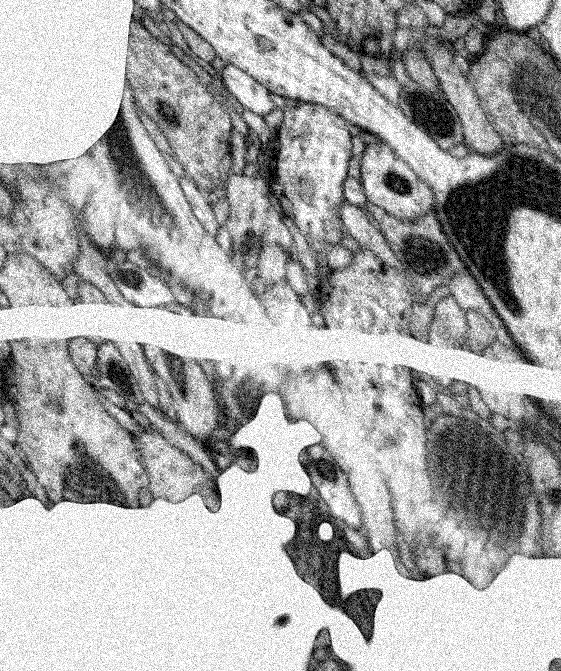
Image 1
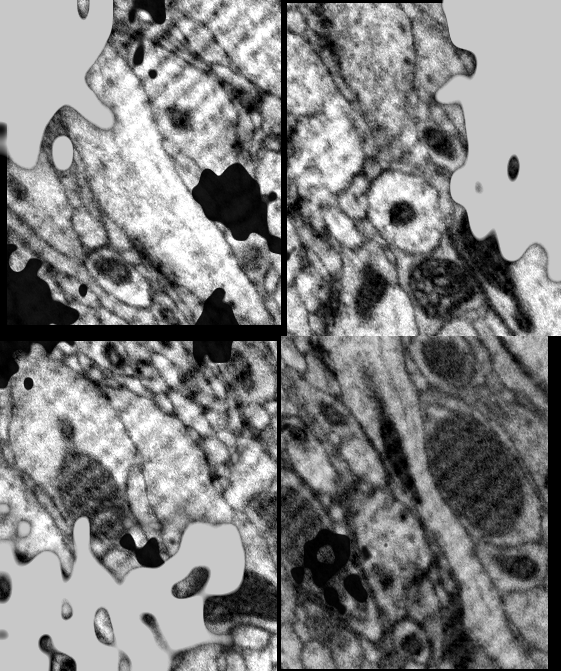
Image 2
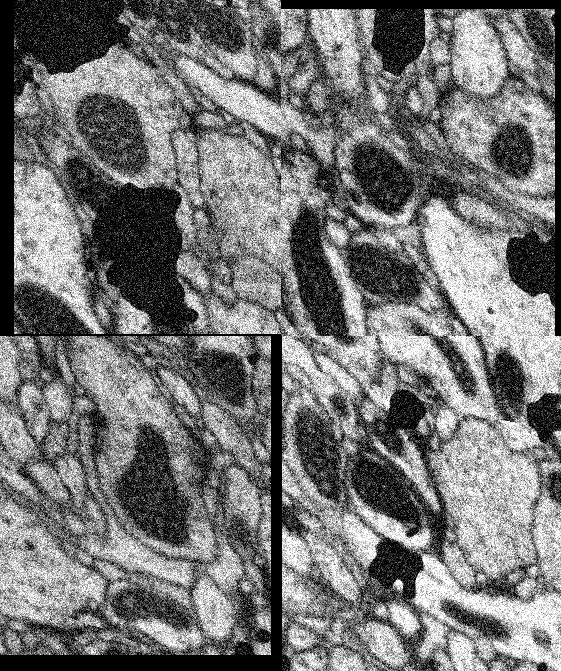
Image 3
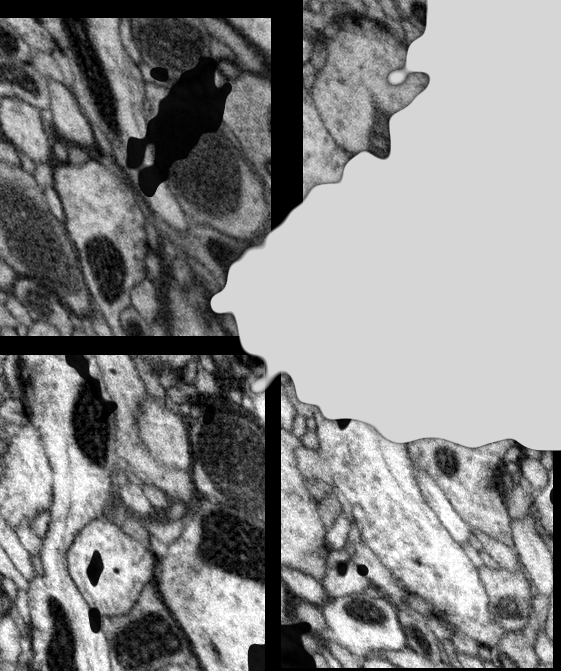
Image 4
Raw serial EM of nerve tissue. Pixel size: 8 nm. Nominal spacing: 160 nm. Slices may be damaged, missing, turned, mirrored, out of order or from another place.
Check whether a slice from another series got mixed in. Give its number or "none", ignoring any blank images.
none

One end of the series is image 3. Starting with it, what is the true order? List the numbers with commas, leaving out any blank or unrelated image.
3, 1, 2, 4

